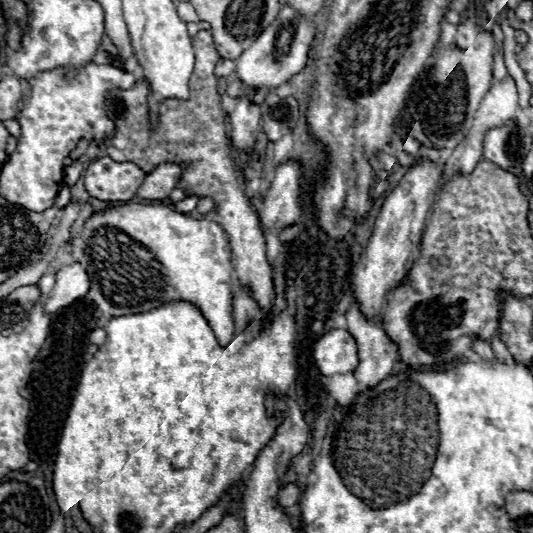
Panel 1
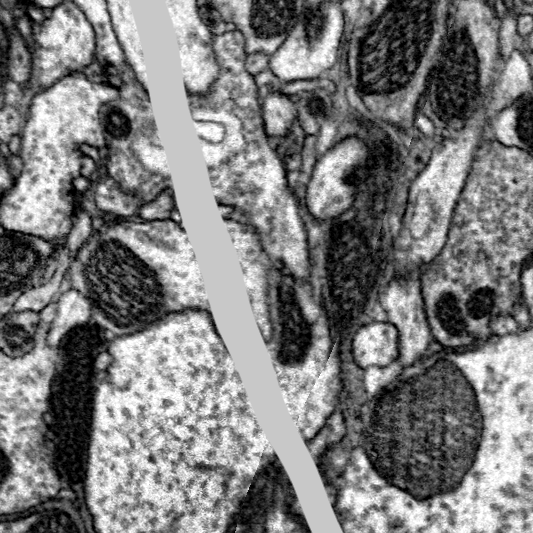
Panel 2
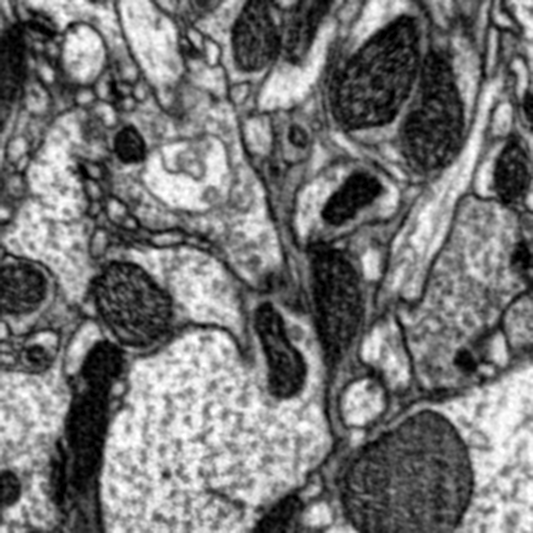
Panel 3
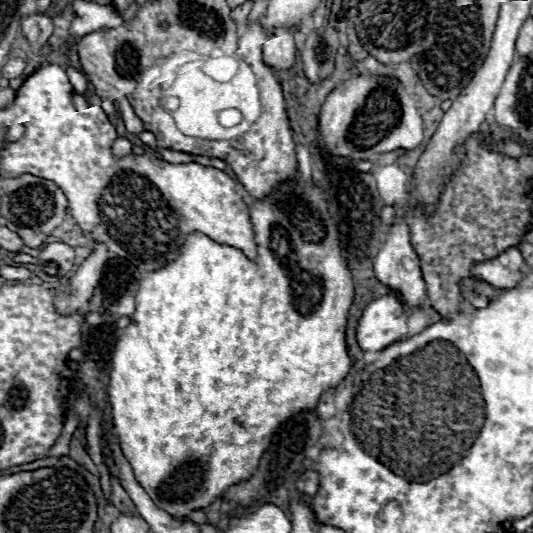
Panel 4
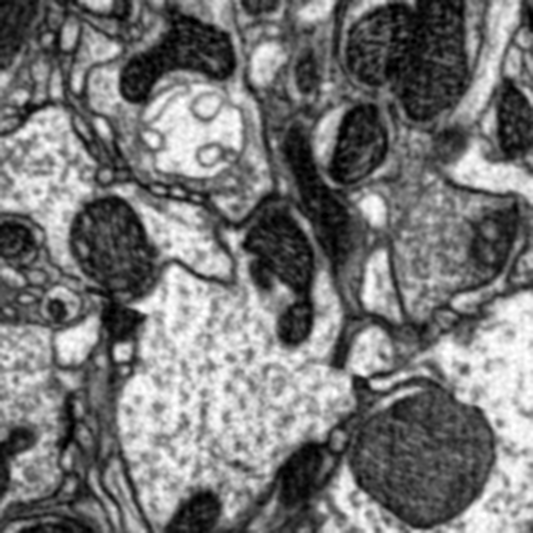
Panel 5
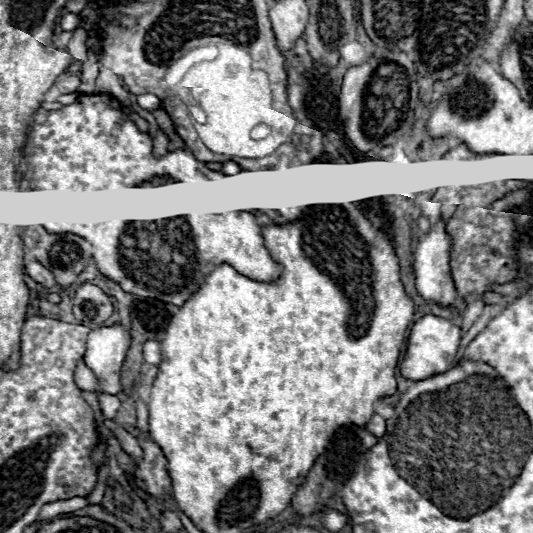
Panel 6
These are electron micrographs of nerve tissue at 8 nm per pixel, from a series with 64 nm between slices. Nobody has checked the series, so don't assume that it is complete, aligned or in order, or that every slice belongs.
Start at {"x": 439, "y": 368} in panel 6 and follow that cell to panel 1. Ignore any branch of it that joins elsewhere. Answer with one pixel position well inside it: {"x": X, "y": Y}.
{"x": 335, "y": 353}

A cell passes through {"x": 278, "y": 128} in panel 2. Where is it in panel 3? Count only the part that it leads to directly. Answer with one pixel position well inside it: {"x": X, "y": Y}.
{"x": 258, "y": 129}

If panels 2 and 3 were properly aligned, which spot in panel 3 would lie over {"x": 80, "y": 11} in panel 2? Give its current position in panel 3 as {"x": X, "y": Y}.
{"x": 93, "y": 38}

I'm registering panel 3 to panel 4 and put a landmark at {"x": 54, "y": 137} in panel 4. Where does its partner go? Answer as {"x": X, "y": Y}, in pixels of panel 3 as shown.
{"x": 35, "y": 219}

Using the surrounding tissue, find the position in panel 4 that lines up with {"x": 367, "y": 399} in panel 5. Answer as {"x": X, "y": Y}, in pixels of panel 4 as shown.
{"x": 360, "y": 356}

